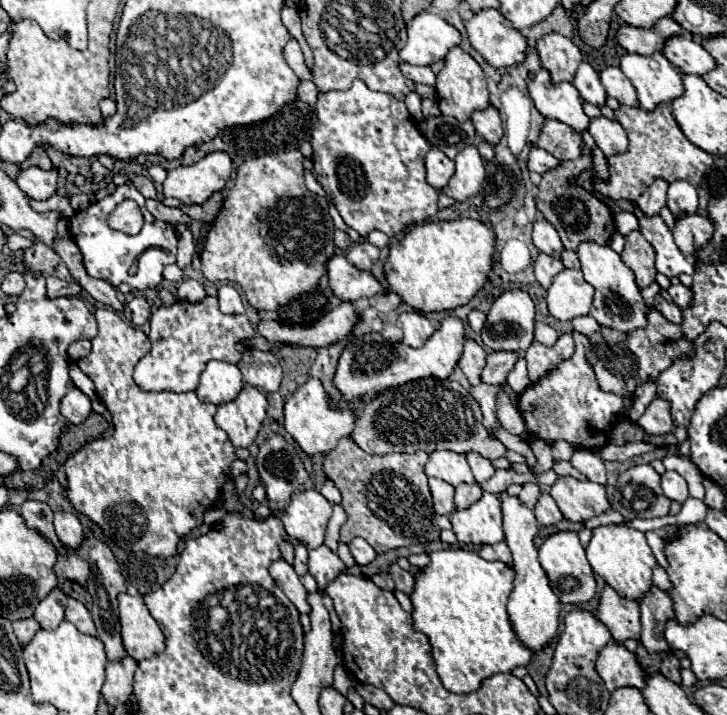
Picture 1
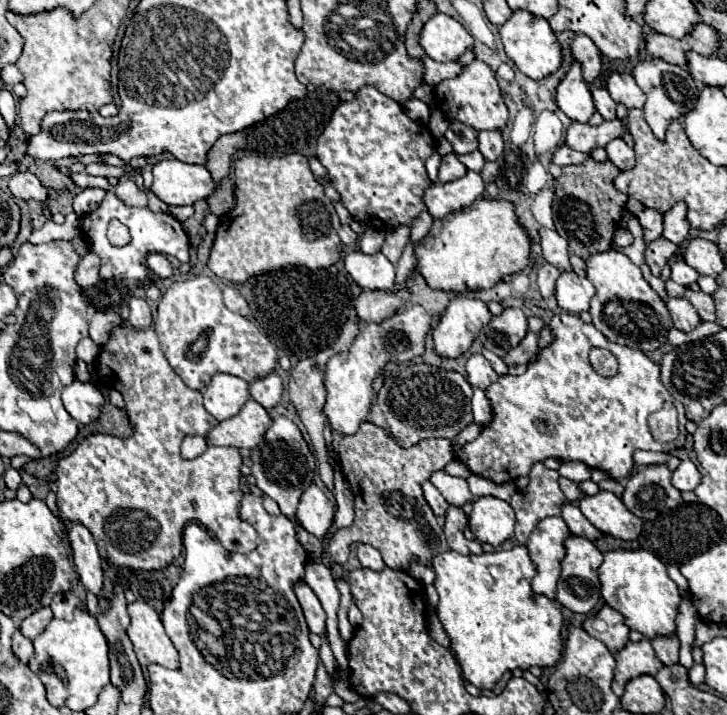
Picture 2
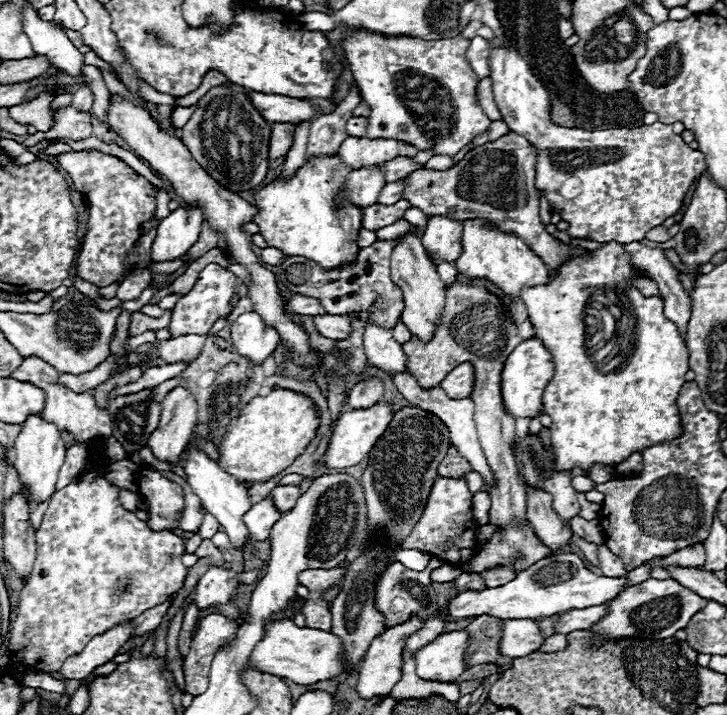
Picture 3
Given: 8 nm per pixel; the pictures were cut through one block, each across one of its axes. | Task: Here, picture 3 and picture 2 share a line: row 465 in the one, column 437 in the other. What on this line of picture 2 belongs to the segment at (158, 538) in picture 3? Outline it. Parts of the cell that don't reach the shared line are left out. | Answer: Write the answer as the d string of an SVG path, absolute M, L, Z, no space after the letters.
M480 60L470 62L464 66L464 70L452 78L452 80L442 80L436 88L436 106L444 112L444 116L452 122L464 122L476 130L500 130L508 122L508 110L502 100L498 82L494 72Z

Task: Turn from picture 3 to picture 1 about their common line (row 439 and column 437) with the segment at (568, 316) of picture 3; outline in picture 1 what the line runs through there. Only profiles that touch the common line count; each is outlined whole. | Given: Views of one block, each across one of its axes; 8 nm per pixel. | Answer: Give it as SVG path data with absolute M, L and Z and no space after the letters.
M438 550L428 552L428 558L428 566L412 572L412 626L428 638L444 688L454 694L468 694L492 674L526 666L532 656L516 640L506 612L514 570L502 562L488 562L468 550Z

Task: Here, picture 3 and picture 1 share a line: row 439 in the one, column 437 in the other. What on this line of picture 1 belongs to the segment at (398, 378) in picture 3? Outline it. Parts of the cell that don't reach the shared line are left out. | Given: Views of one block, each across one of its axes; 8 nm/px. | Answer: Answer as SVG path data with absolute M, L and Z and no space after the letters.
M434 450L430 454L426 464L426 476L446 480L452 486L458 486L462 482L474 482L466 456L450 450Z

